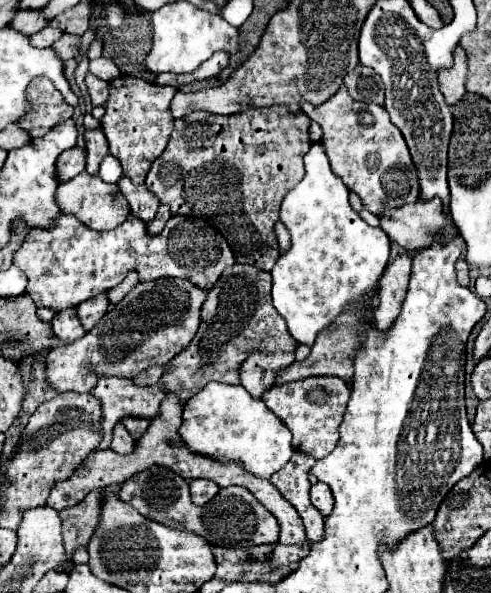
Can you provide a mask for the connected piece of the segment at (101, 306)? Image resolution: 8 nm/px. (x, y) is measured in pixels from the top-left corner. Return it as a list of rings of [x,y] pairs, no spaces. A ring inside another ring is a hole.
[[[105,292],[91,298],[91,300],[85,300],[83,304],[79,304],[77,306],[77,316],[79,316],[83,328],[91,330],[103,318],[103,314],[107,312],[107,306],[109,306],[109,298],[107,298]]]

